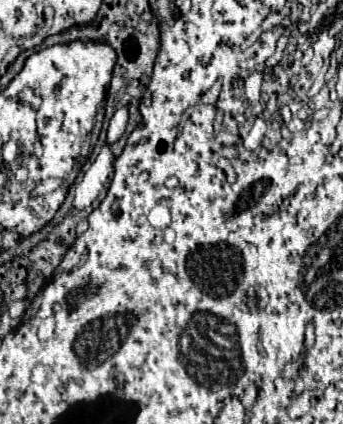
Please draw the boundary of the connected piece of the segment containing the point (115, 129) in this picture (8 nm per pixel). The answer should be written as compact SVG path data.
M121 107L115 111L115 115L111 117L111 125L109 125L109 131L107 131L107 143L115 143L123 133L125 133L125 127L127 127L127 119L129 119L129 109L127 107Z

